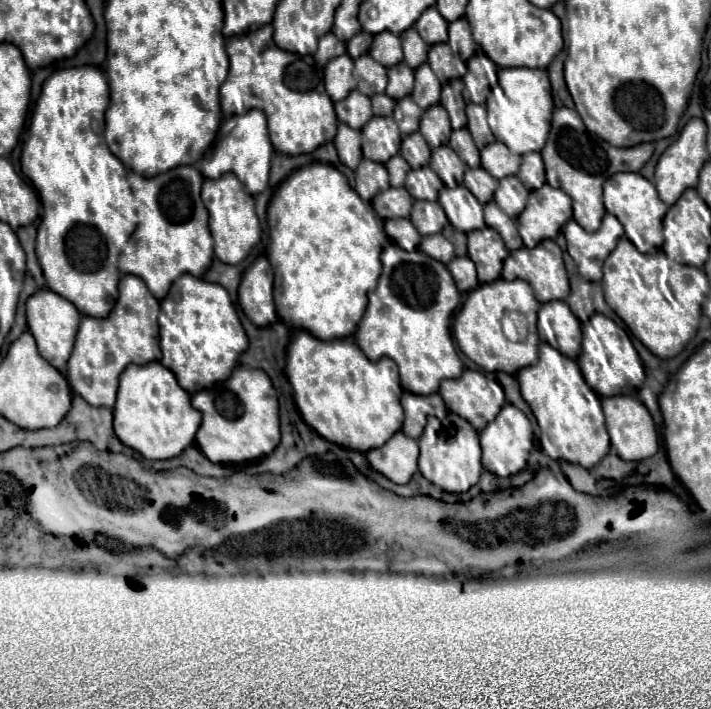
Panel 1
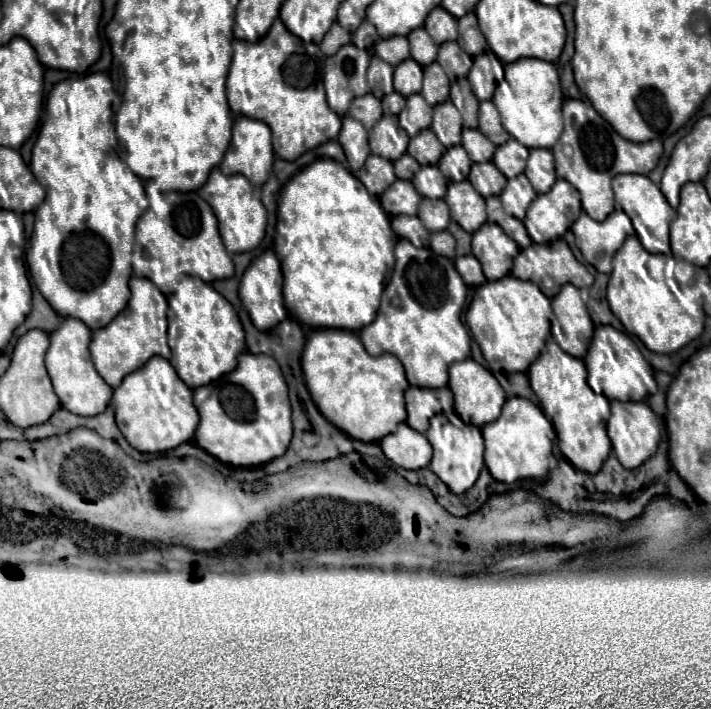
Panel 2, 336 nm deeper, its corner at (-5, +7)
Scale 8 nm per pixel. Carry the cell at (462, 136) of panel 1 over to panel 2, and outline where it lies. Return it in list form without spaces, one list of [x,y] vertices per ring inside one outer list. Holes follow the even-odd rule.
[[[469,128],[463,130],[463,142],[461,144],[473,162],[489,162],[495,154],[495,148],[497,148],[479,130],[469,130]]]

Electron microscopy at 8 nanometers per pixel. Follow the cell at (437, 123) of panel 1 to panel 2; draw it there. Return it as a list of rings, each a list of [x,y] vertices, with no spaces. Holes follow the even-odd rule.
[[[445,100],[443,104],[437,104],[433,108],[433,124],[431,130],[437,134],[443,146],[457,146],[461,144],[461,114],[453,106],[451,100]]]

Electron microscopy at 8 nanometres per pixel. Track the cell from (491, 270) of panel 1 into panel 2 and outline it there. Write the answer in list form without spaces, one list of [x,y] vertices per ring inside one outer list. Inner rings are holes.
[[[487,222],[473,234],[473,256],[481,262],[487,280],[507,276],[517,252],[519,246],[497,224]]]

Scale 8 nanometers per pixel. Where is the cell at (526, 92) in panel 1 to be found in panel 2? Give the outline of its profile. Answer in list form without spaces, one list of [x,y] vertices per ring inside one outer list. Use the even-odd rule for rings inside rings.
[[[523,58],[517,62],[505,64],[505,80],[515,92],[515,98],[511,98],[507,104],[499,104],[499,100],[495,100],[495,106],[501,112],[501,124],[505,126],[505,130],[527,148],[553,148],[553,144],[559,140],[563,132],[563,118],[561,118],[563,94],[559,86],[557,68],[553,63],[545,60]]]

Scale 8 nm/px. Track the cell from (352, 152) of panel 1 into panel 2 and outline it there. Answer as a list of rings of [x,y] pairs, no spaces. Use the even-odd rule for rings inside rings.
[[[343,116],[343,128],[339,132],[339,144],[345,150],[351,172],[357,172],[369,156],[367,130],[363,128],[363,124],[359,124],[357,120],[351,120],[351,116]]]

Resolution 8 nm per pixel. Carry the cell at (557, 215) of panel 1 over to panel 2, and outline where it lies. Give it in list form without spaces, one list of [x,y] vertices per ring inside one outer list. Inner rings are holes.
[[[557,180],[549,192],[539,194],[531,202],[523,224],[533,242],[543,244],[561,238],[579,214],[579,192],[567,180]]]

